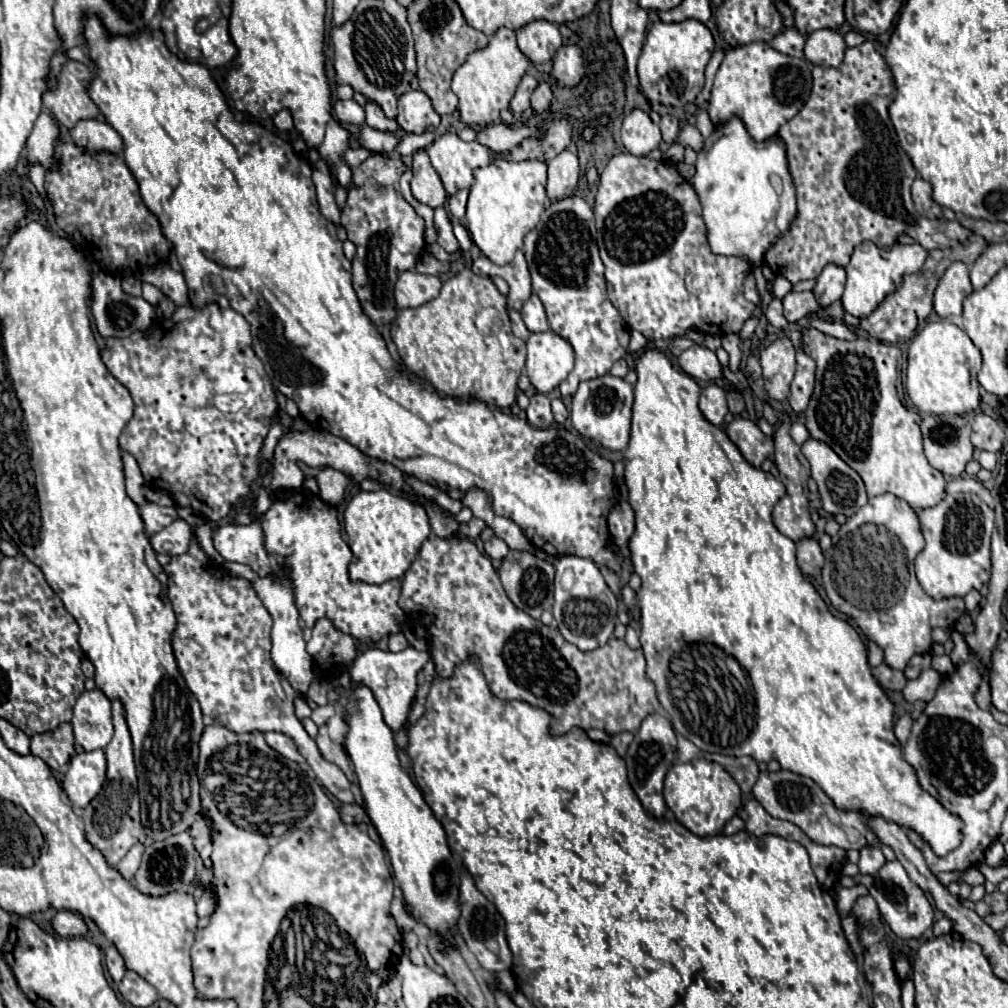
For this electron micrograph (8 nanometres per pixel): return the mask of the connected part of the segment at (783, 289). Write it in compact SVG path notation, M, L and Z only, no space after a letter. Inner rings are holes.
M778 275L776 277L776 281L774 281L774 289L772 289L772 293L774 293L774 297L776 299L782 299L786 293L790 293L792 291L792 283L788 281L788 279L784 279L782 275Z

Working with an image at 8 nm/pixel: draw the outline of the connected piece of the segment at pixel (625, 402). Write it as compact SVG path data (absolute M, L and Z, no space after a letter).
M602 375L590 381L582 381L578 391L572 395L572 427L588 439L600 441L602 447L610 451L624 451L630 441L630 419L632 419L632 401L634 389L622 377Z

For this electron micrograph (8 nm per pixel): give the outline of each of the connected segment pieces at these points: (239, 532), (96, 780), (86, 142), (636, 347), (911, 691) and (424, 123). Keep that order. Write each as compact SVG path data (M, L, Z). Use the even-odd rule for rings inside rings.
M258 523L252 525L220 525L214 533L214 547L226 561L236 561L248 565L256 575L272 575L270 557L262 545L262 533L258 533Z
M84 751L72 757L66 777L64 793L76 807L86 807L102 789L106 779L104 751Z
M80 119L76 127L70 129L70 137L76 145L86 147L90 151L100 151L100 149L112 153L122 151L120 135L112 127L108 127L108 123L104 123L102 119Z
M632 331L632 335L630 335L629 352L633 356L646 349L648 345L650 345L650 341L648 341L648 339L646 339L642 333L638 333L638 331Z
M926 669L926 671L922 671L922 675L918 679L908 681L906 687L902 689L902 693L908 703L914 703L914 701L928 703L934 697L938 685L940 685L940 675L934 669Z
M408 91L398 99L398 125L406 133L422 135L430 129L430 115L434 113L432 103L422 91Z

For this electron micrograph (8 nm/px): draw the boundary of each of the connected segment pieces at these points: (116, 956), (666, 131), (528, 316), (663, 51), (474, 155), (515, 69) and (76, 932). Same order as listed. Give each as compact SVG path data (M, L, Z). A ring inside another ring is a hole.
M108 945L108 949L106 949L106 967L108 967L110 977L112 977L116 983L120 983L120 979L122 979L124 973L126 973L126 967L124 967L122 955L116 951L114 945Z
M664 115L662 121L660 121L660 131L662 131L662 139L670 145L676 141L678 137L678 131L680 131L680 125L678 125L678 119L672 117L672 115Z
M532 295L524 307L522 307L522 319L524 319L524 325L528 327L530 333L544 333L550 329L548 325L548 319L546 319L546 311L544 311L544 305L542 301L538 299L538 295Z
M686 19L680 23L656 21L646 33L646 43L637 62L642 93L650 101L662 103L666 107L688 107L704 87L704 69L712 53L714 39L704 23L696 19Z
M444 133L436 137L426 151L448 195L454 195L460 189L470 189L474 183L472 171L490 163L488 147L478 141L466 143L456 133Z
M498 29L484 49L474 51L466 63L454 73L452 91L458 97L460 121L466 125L486 127L500 119L500 111L508 109L510 99L526 73L530 61L516 45L516 33L512 29Z
M72 911L56 913L56 917L52 919L52 927L62 937L82 937L88 933L86 921L78 913L72 913Z

